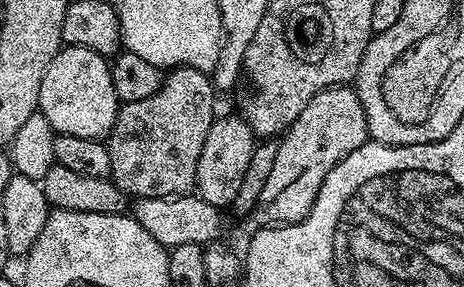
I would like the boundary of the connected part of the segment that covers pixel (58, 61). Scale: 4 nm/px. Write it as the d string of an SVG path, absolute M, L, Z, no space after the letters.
M66 45L48 63L48 71L44 71L44 79L40 79L40 99L38 112L48 119L56 134L80 135L80 139L106 139L109 138L112 127L116 123L116 115L120 102L116 91L112 87L110 74L111 62L96 51L88 51L88 47L79 45Z

